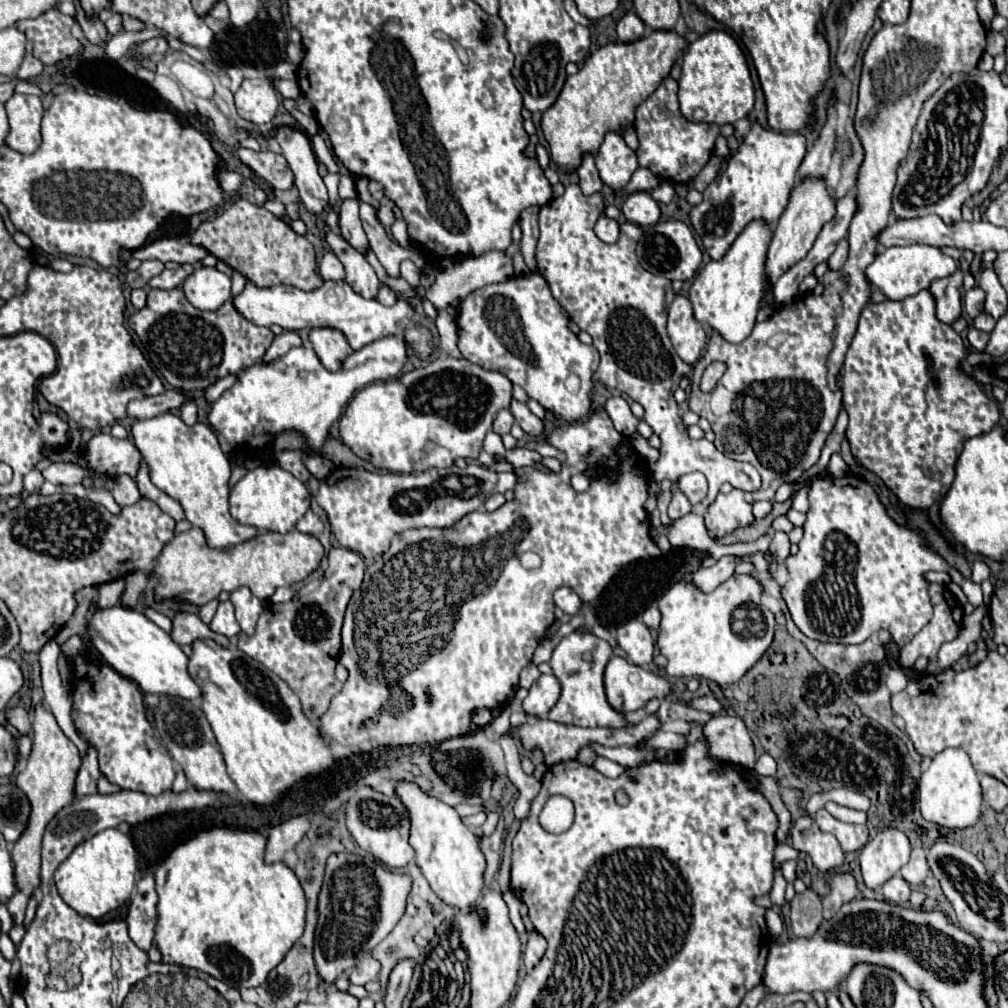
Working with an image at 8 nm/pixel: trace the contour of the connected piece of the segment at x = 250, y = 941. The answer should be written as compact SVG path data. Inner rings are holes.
M211 827L211 829L201 829L195 831L187 841L179 843L177 847L171 849L171 853L167 855L167 859L163 859L157 869L155 869L155 877L157 877L157 925L155 925L155 937L153 937L153 945L159 949L163 963L177 963L183 967L193 967L193 969L201 969L209 975L213 975L215 979L241 989L241 987L259 987L271 969L275 969L285 953L293 947L293 943L301 937L303 927L305 927L305 893L303 887L295 875L293 869L289 869L283 861L277 863L265 863L263 855L265 855L265 845L267 845L267 837L261 831L247 831L247 829L231 829L231 827Z

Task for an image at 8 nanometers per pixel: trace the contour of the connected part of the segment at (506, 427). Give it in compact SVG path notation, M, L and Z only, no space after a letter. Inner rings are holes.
M503 409L503 411L497 413L497 417L493 421L493 431L499 433L499 435L505 435L505 433L511 431L513 423L515 423L515 417L511 415L511 411L509 409Z

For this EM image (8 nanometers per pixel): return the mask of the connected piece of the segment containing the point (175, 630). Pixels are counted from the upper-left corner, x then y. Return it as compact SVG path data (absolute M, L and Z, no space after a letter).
M177 611L175 617L171 619L173 627L171 627L171 639L177 643L177 645L189 645L193 643L195 639L205 639L205 637L211 637L215 639L219 645L227 647L229 645L229 639L225 635L217 635L209 629L209 625L205 625L199 615L195 613L185 613L185 611Z

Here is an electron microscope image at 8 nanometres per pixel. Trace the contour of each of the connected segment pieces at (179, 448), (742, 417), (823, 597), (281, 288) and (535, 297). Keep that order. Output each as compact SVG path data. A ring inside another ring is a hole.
M161 413L153 419L135 419L131 425L133 441L149 467L149 477L163 493L177 499L185 511L185 517L199 529L205 531L211 547L239 545L259 531L249 525L241 525L229 515L229 475L231 465L227 455L221 451L215 431L205 423L185 425L179 415Z
M829 269L823 275L821 283L825 287L821 297L803 295L787 307L777 307L769 320L756 322L751 335L739 345L731 345L717 331L713 331L713 335L707 341L703 357L693 367L689 409L711 423L711 429L715 431L715 447L721 449L723 455L727 455L729 459L735 459L735 461L749 461L763 479L759 491L747 493L739 489L732 489L728 494L718 494L717 499L707 507L703 519L705 519L707 531L713 539L719 539L725 533L731 533L739 525L749 525L751 521L754 521L751 504L753 507L753 503L759 499L773 499L775 491L781 483L795 483L797 477L801 477L801 473L805 473L809 467L813 467L819 461L821 447L823 447L829 431L833 429L837 415L843 407L843 393L831 391L827 385L827 361L829 361L829 353L833 349L835 319L843 305L841 293L847 291L849 281L847 281L843 269L839 269L839 271ZM711 361L727 363L727 371L719 383L725 385L729 391L733 391L739 397L739 401L741 401L739 411L731 411L727 415L715 415L709 409L709 393L703 393L699 389L699 379Z
M849 473L849 475L843 477L843 479L835 479L835 477L817 479L817 481L811 483L807 497L809 497L809 511L807 511L807 521L805 521L805 525L803 525L805 535L803 535L803 539L799 541L799 553L793 555L793 557L787 557L789 581L783 585L783 591L781 591L781 595L783 595L783 599L785 599L785 603L787 603L787 607L789 607L789 613L791 613L793 621L795 621L795 625L797 625L797 627L801 629L801 633L805 633L807 637L817 639L817 641L827 641L827 643L863 643L863 641L869 639L873 633L877 633L877 631L881 631L881 629L887 629L887 631L891 633L891 637L897 641L899 647L907 645L907 643L929 623L929 619L931 619L931 603L929 603L929 593L927 593L929 583L923 579L923 573L925 573L925 571L947 571L947 573L951 575L951 579L963 587L963 591L965 591L965 595L967 595L967 599L969 599L971 605L975 605L975 607L983 605L981 587L979 587L977 583L973 583L971 579L961 577L961 573L957 573L951 565L947 565L947 561L941 559L937 553L931 553L929 547L923 545L919 533L909 531L909 529L899 527L897 523L893 523L891 517L887 515L885 507L879 503L877 493L873 491L873 487L867 485L861 477Z
M247 281L245 289L231 297L233 307L251 323L269 327L273 323L283 329L313 329L313 327L335 327L345 333L351 349L365 347L387 335L403 335L403 331L413 323L415 309L411 299L399 297L395 305L385 307L377 299L365 299L357 295L345 281L325 281L315 291L301 291L289 285L273 285L273 287L257 287Z
M539 272L473 291L459 309L459 351L467 361L503 373L513 385L523 387L531 399L567 423L589 415L591 377L599 365L599 353L595 347L583 345L569 329L569 317L555 303Z

